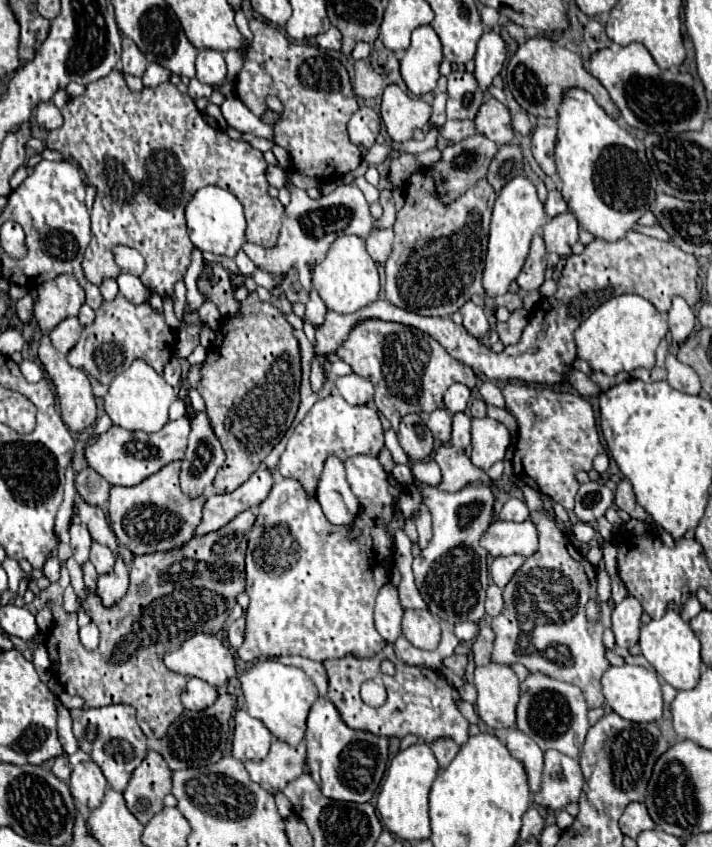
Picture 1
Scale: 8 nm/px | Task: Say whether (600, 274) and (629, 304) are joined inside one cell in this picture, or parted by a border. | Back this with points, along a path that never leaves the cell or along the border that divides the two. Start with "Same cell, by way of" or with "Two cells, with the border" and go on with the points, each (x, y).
Two cells, with the border (578, 359), (574, 333), (602, 303), (606, 303), (606, 301), (620, 295), (636, 294), (650, 301), (654, 307), (658, 308), (658, 311), (666, 315)

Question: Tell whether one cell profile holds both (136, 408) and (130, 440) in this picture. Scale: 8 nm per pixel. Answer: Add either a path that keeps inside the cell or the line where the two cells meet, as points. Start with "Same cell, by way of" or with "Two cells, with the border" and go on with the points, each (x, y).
Two cells, with the border (113, 424), (130, 431), (143, 431), (150, 434), (160, 431), (170, 419)

